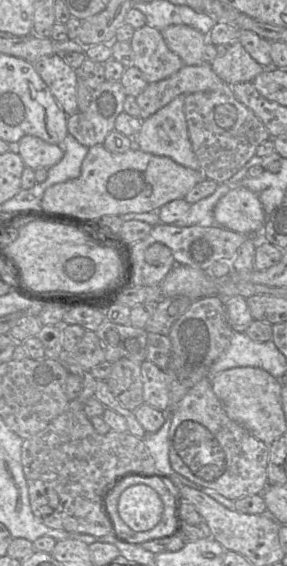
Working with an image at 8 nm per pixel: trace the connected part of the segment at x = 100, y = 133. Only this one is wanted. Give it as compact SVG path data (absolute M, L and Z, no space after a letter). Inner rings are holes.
M120 80L104 81L92 91L86 111L68 116L68 133L88 148L103 145L106 136L115 130L115 121L123 112L125 98L126 93Z

